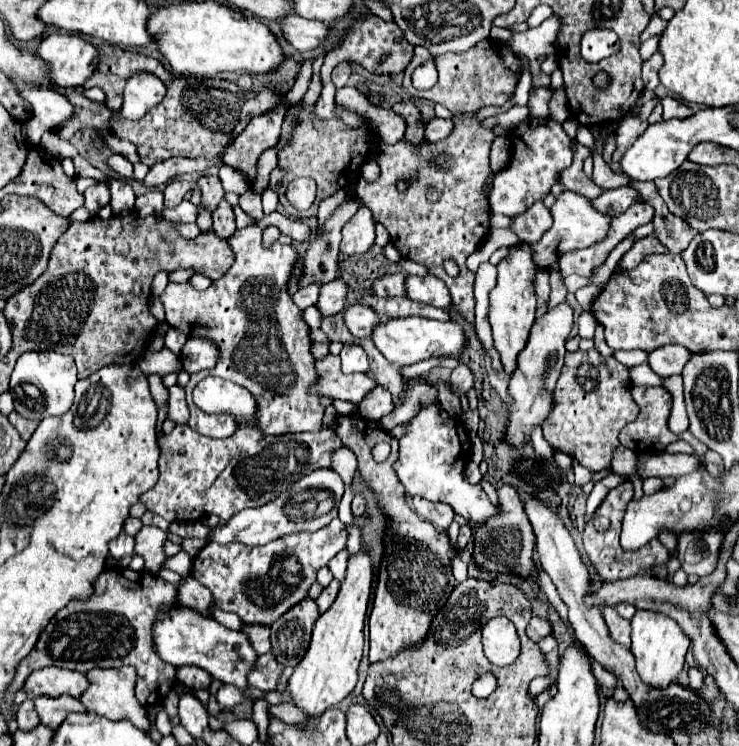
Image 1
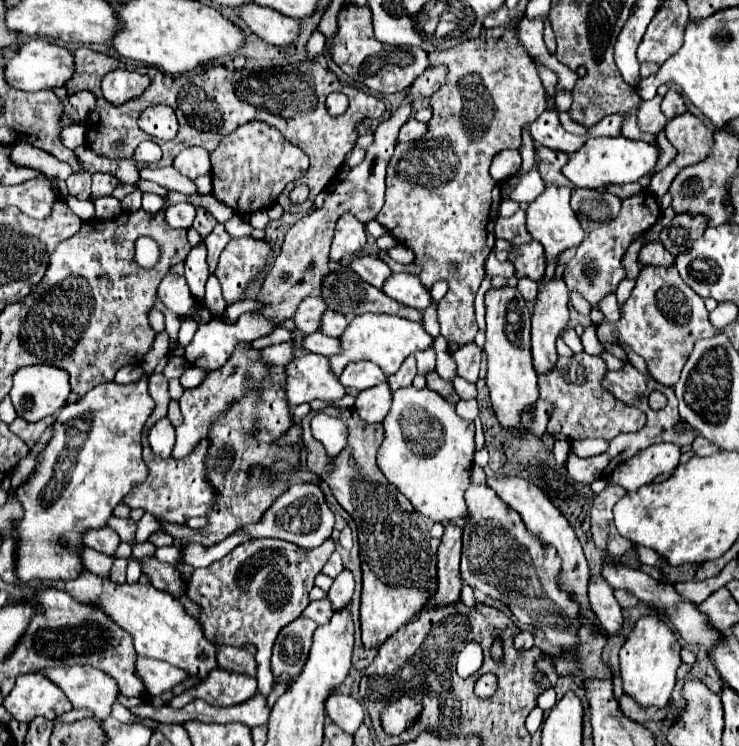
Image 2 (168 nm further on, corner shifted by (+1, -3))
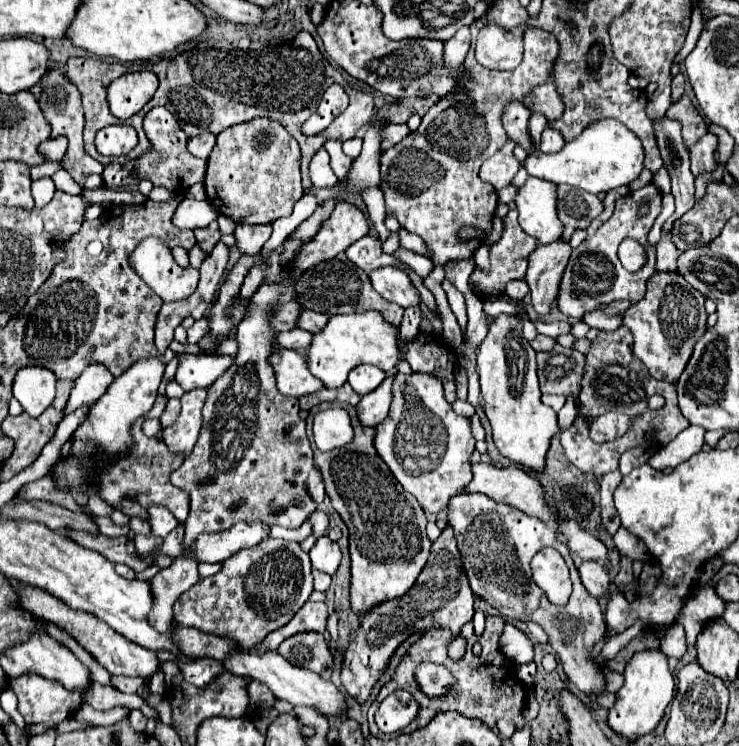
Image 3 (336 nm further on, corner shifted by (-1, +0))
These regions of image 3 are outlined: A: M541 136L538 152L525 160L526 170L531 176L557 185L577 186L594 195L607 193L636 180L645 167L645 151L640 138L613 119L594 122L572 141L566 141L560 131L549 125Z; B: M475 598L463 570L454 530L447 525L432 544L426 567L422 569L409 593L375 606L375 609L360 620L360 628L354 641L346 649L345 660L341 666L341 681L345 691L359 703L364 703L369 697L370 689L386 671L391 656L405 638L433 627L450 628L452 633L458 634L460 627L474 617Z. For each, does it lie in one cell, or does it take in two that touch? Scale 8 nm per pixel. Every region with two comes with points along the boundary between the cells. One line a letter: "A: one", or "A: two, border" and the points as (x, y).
A: two, border (567, 141), (554, 153), (538, 151)
B: one

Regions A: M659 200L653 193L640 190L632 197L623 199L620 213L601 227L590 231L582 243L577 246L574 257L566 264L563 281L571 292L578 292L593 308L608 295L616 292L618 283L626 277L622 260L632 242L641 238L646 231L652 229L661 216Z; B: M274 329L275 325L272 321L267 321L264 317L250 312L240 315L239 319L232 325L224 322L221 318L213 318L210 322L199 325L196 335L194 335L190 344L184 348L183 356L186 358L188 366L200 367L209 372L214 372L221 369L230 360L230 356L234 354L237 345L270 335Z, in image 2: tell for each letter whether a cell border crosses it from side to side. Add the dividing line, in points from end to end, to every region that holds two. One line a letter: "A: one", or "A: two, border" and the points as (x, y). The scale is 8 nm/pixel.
A: one
B: one

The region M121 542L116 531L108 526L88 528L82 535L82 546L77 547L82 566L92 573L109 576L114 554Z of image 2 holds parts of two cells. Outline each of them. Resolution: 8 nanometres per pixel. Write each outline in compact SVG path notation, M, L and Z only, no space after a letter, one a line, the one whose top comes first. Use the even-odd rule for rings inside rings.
M108 526L102 528L88 528L82 535L82 543L84 545L108 556L114 556L120 542L121 539L118 533Z
M84 544L77 547L77 552L83 568L89 569L92 573L109 576L114 556L103 555Z

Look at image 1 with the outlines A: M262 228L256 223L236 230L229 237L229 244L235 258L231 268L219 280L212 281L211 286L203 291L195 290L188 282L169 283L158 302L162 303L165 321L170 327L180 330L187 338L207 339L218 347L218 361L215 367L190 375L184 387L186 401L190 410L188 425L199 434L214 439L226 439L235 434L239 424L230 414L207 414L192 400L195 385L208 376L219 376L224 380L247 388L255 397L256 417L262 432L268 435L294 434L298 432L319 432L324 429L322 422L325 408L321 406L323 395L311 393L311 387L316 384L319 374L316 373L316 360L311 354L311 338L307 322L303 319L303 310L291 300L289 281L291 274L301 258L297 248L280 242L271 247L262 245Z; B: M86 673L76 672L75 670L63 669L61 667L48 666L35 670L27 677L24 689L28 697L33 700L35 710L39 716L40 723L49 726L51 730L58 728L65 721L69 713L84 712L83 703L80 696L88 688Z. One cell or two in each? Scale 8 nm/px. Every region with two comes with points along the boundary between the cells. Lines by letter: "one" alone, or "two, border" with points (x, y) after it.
A: one
B: two, border (79, 698), (63, 693), (58, 696), (42, 694), (32, 699)

